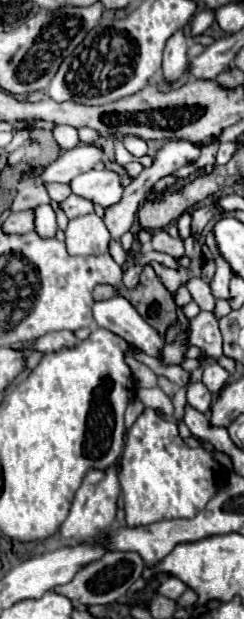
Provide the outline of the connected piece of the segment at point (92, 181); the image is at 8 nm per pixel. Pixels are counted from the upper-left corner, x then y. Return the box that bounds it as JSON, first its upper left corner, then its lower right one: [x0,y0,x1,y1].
[70,170,122,206]

